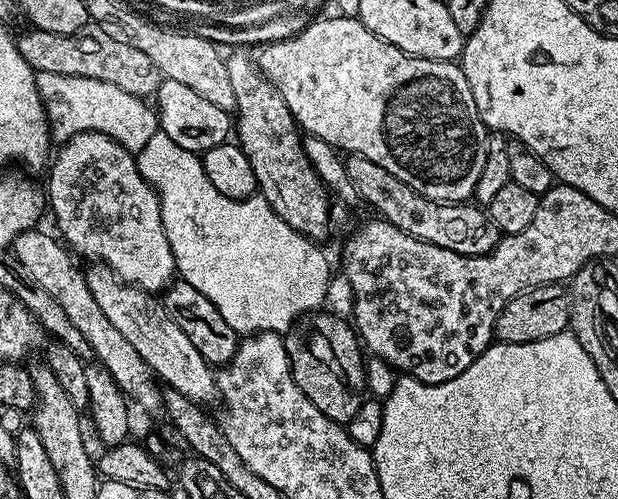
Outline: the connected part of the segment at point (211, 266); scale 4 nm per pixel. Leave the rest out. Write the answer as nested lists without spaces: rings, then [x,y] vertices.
[[[159,130],[154,134],[154,138],[147,140],[146,146],[142,146],[140,152],[135,153],[135,158],[142,178],[146,178],[148,185],[160,196],[162,230],[166,230],[166,242],[170,242],[170,250],[174,254],[179,279],[194,286],[194,290],[206,294],[206,298],[210,298],[210,302],[214,302],[214,306],[218,306],[218,314],[222,314],[222,318],[226,318],[226,322],[230,322],[234,331],[238,334],[259,334],[261,332],[284,334],[301,316],[315,312],[323,305],[320,303],[323,302],[324,295],[328,292],[328,260],[324,257],[323,250],[320,249],[323,247],[317,241],[307,240],[298,230],[286,226],[286,222],[282,222],[282,218],[278,218],[278,214],[274,214],[274,210],[267,204],[263,196],[257,194],[247,196],[244,200],[235,200],[226,198],[226,194],[218,194],[218,190],[214,190],[214,182],[210,182],[210,178],[206,178],[203,159],[197,153],[178,146],[178,142],[174,142],[174,138],[170,138],[170,134]]]

